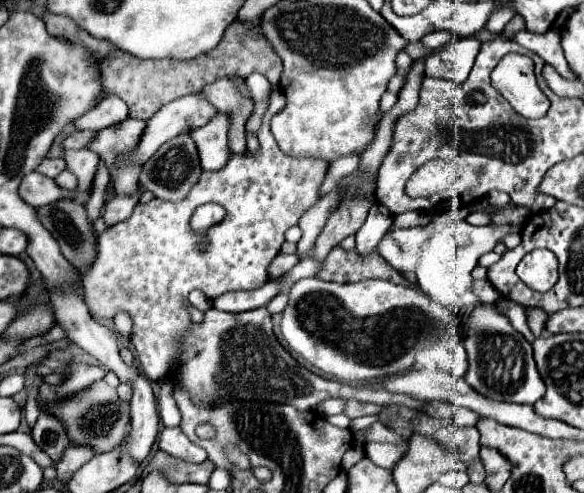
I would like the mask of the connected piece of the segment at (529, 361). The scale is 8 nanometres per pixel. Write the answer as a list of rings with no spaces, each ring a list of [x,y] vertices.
[[[465,220],[451,222],[429,240],[417,264],[415,278],[419,288],[429,294],[431,300],[449,310],[459,310],[459,320],[465,330],[463,346],[469,362],[465,382],[475,392],[481,392],[481,396],[489,396],[491,400],[535,404],[545,394],[545,384],[535,368],[531,344],[509,324],[503,314],[493,308],[493,304],[479,300],[471,292],[475,282],[471,270],[477,266],[479,256],[491,252],[505,234],[519,230],[519,226],[471,226]]]

